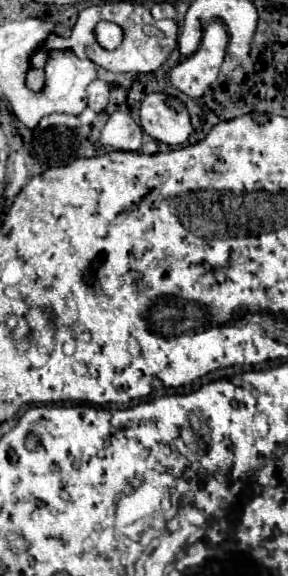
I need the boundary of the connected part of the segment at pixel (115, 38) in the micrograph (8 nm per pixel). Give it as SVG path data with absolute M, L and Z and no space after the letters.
M102 20L94 26L94 36L102 48L118 48L122 42L122 28L114 22Z

